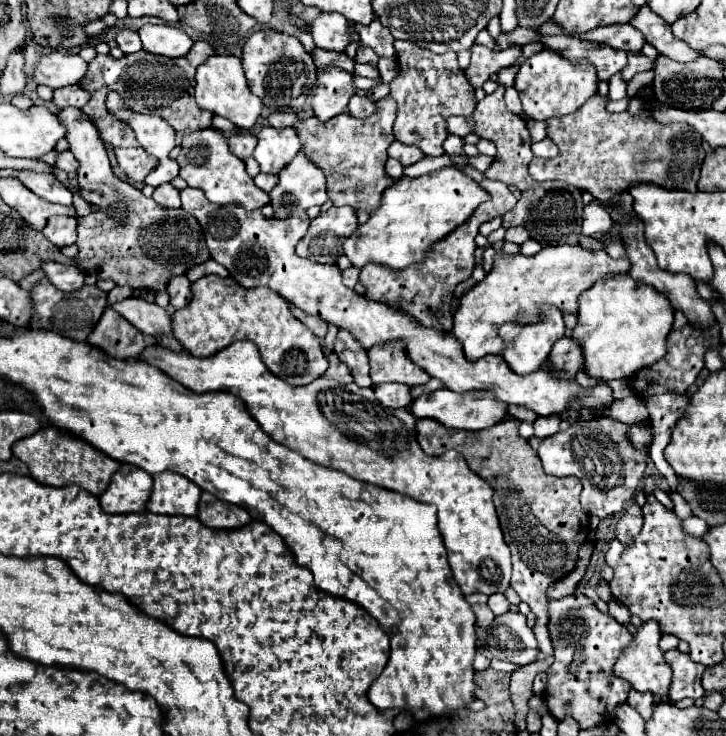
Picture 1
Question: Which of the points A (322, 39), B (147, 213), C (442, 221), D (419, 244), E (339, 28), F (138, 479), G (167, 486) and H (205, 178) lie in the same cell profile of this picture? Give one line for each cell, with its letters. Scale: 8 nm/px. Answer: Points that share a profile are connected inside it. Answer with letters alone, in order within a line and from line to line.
A E
B
C D
F
G
H

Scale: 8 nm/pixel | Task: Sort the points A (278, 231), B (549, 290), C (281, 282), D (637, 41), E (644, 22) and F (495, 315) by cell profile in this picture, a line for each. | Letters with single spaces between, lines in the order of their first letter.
A C
B F
D
E

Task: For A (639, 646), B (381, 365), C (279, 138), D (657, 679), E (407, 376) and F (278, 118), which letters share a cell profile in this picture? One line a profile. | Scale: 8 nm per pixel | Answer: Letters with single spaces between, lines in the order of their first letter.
A D
B E
C
F

